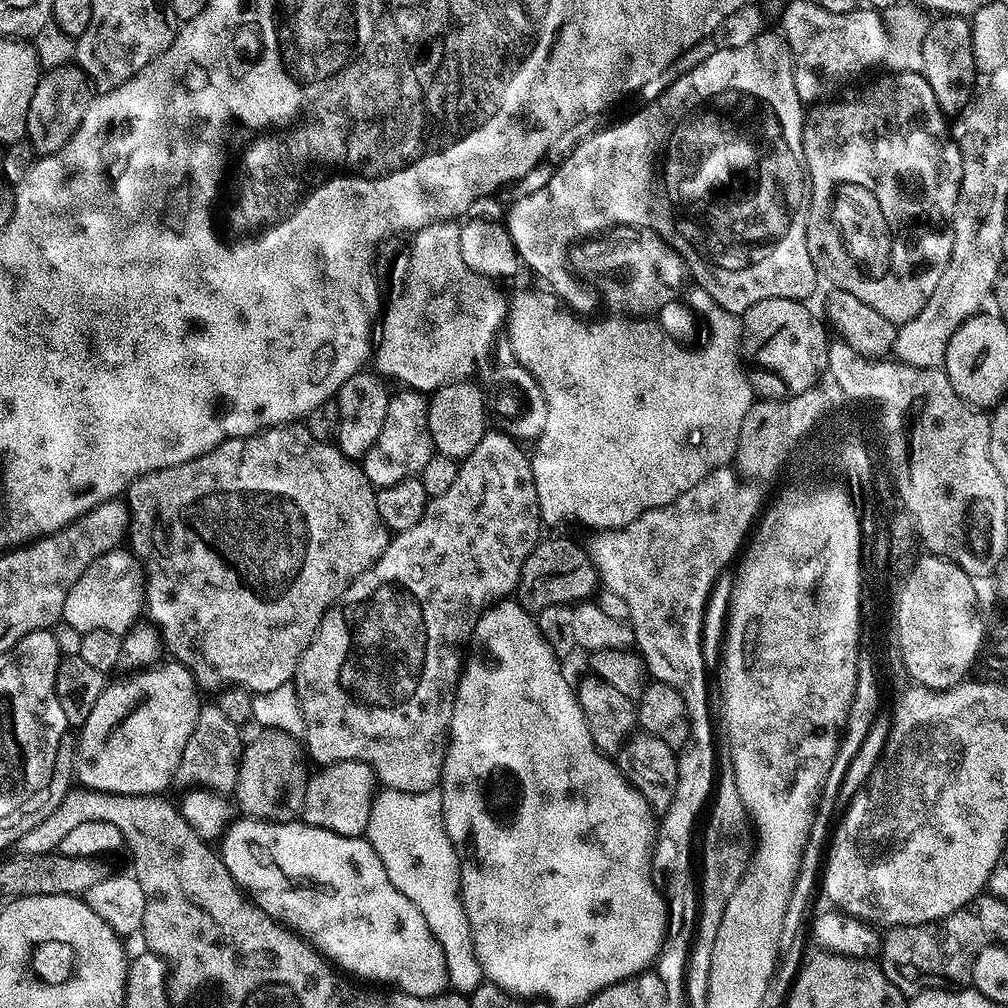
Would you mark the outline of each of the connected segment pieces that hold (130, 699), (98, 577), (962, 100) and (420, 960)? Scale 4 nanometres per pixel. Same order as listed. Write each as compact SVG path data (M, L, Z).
M175 662L161 663L159 666L149 667L147 670L136 670L125 680L116 680L112 685L101 687L100 697L94 702L94 706L90 710L90 714L86 718L86 722L79 729L80 732L80 749L76 752L76 764L74 760L74 776L76 776L81 785L85 788L92 788L95 792L112 792L115 796L155 796L163 793L164 786L171 782L172 776L177 775L180 767L180 755L186 746L186 742L190 738L193 727L196 724L196 715L200 712L202 701L196 697L198 693L197 685L192 680L187 668Z
M113 550L92 561L72 584L72 589L64 595L62 620L67 627L77 634L106 630L117 634L129 629L136 610L140 608L139 600L142 590L142 572L137 561L127 551Z
M937 15L923 39L922 49L923 74L926 82L930 82L930 90L934 90L934 98L938 98L938 106L945 117L959 117L973 103L972 91L976 88L976 76L978 77L971 23L962 16Z
M233 819L225 828L218 841L218 855L241 892L271 920L296 933L341 973L357 981L391 986L418 998L443 996L449 991L441 945L436 948L392 948L392 900L384 900L380 872L376 872L382 862L367 839L334 834L303 822L275 824L267 820L239 819Z

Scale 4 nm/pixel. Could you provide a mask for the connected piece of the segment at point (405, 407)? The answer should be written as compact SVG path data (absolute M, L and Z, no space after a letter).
M400 390L388 401L386 418L376 445L362 457L362 476L373 489L389 488L415 477L433 455L434 449L426 433L425 397L411 390Z

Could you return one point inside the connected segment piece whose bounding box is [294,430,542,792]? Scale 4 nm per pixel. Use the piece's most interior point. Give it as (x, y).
(375, 685)

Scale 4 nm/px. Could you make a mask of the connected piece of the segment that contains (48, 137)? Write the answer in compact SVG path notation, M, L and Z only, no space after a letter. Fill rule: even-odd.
M74 64L47 69L38 79L27 107L25 137L39 157L52 156L70 140L92 99L88 77Z

